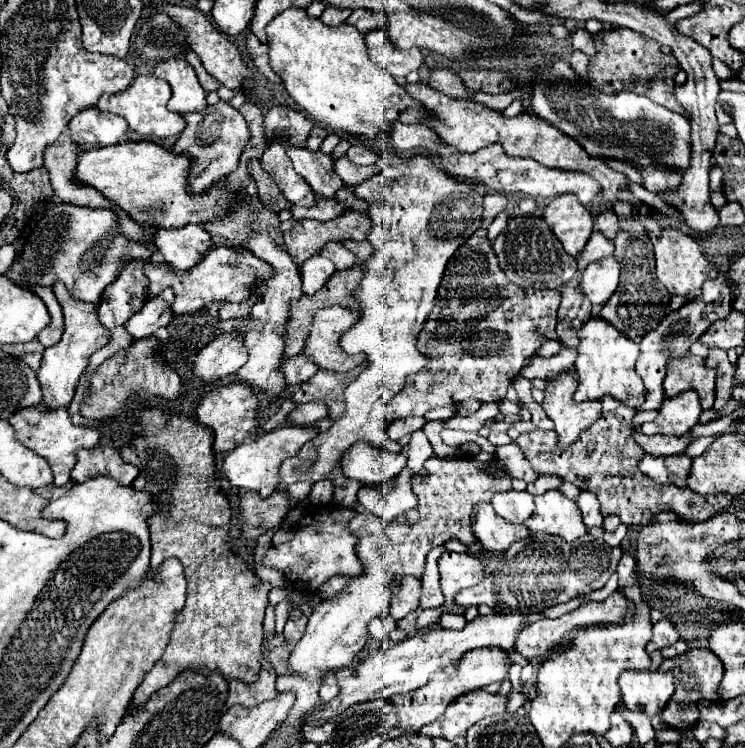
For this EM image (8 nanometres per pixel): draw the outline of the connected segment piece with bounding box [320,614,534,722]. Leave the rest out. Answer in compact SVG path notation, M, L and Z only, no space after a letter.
M494 614L494 616L478 616L476 620L468 622L462 630L444 630L444 628L434 628L428 632L420 632L416 636L408 636L398 644L388 644L384 642L380 650L372 656L368 656L364 662L358 662L350 668L342 668L336 672L338 684L340 684L340 694L330 700L320 712L320 722L326 722L334 718L336 714L344 712L348 706L358 704L358 702L370 702L378 698L390 698L394 694L402 692L412 692L416 688L422 688L428 684L430 676L446 670L454 672L458 668L458 662L468 650L480 648L480 646L496 646L510 652L513 662L522 667L529 664L522 655L514 652L516 636L518 630L524 626L532 624L534 614Z

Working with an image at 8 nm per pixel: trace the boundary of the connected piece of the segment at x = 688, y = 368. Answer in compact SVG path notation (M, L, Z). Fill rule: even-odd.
M694 354L672 356L664 378L664 392L668 398L682 394L684 390L696 390L704 410L714 404L714 370L704 366L704 360Z

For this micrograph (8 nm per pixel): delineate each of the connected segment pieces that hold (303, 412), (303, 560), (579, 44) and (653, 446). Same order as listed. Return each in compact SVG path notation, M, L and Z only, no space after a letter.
M312 402L312 404L296 406L296 410L288 416L288 422L294 426L308 426L308 424L316 424L326 416L328 416L328 408L322 402Z
M332 506L308 508L304 520L294 528L296 538L288 544L272 546L264 554L264 564L282 570L298 592L316 592L332 576L346 576L346 578L360 576L362 562L354 552L354 536L350 536L348 532L348 522L354 516L356 512L348 508L332 508Z
M577 28L570 36L574 49L584 52L589 58L593 58L596 55L596 48L594 46L592 35L585 29Z
M636 434L634 436L636 444L648 452L650 456L672 456L672 454L680 454L686 450L688 442L690 442L690 434L676 438L676 436L644 436L644 434Z

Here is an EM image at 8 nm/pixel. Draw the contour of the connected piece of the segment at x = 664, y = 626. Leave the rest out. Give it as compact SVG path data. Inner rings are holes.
M660 620L654 624L654 636L648 642L648 652L660 650L664 646L672 646L676 640L678 640L678 630L674 628L674 624L668 620Z

